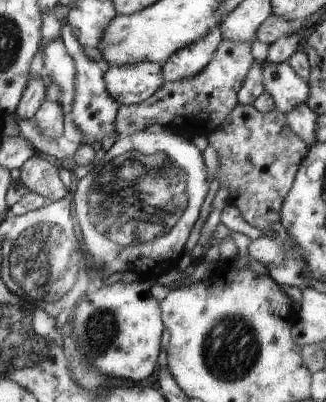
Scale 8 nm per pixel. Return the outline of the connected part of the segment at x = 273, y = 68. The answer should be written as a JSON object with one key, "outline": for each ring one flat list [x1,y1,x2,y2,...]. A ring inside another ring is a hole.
{"outline":[[286,62,266,63,263,68,263,88,273,96,276,110,287,113,309,96,309,83,299,78]]}

